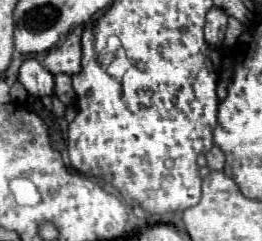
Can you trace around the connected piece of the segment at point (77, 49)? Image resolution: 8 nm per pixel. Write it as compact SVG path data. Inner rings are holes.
M75 32L67 34L57 48L47 52L43 66L51 74L77 74L81 70L81 38Z

